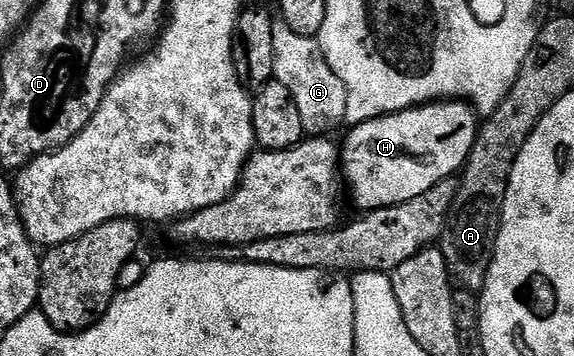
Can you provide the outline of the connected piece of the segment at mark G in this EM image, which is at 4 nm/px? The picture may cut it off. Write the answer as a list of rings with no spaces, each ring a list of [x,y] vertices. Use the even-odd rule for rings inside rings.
[[[282,18],[277,19],[274,23],[274,70],[272,75],[278,82],[282,82],[282,86],[286,86],[286,90],[290,90],[294,103],[298,105],[298,114],[302,118],[304,131],[309,137],[327,137],[336,127],[344,124],[346,86],[342,86],[342,78],[338,78],[338,74],[334,74],[334,70],[330,70],[330,62],[326,62],[326,58],[322,54],[319,39],[294,34],[294,30],[290,30],[290,26]]]

